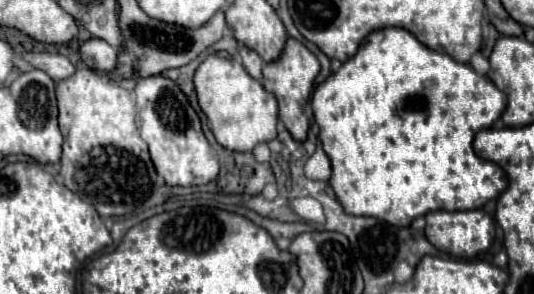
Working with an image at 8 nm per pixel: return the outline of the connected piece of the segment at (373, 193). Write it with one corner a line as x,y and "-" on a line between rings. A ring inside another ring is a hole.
384,28
384,30
376,30
372,34
368,34
368,38
360,44
358,52
346,60
338,72
330,74
316,90
312,96
312,110
314,110
314,120
320,126
320,142
322,148
326,152
326,156
330,158
332,164
332,176
328,180
328,184
334,188
336,192
336,200
344,206
346,214
352,216
372,216
372,218
380,218
392,226
410,226
410,222
418,216
424,216
432,210
472,210
472,208
482,208
488,200
496,198
502,194
502,190
508,186
508,178
504,174
504,170
492,162
486,162
482,158
478,158
474,154
472,148
472,140
474,134
482,128
490,128
500,114
506,108
506,98
504,94
496,88
496,84
474,72
472,66
468,64
460,64
456,60
452,60
448,54
442,52
434,52
430,48
426,48
424,44
420,44
408,30
402,28

